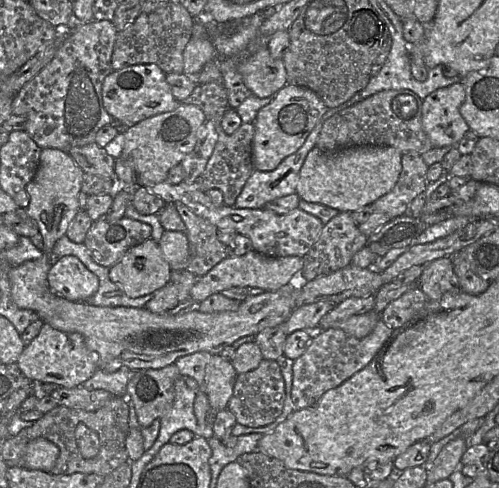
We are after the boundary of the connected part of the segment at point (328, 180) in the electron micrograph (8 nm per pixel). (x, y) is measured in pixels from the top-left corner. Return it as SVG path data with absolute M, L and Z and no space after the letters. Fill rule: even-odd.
M353 146L335 152L326 153L318 147L312 148L307 154L299 172L296 193L300 199L326 205L339 212L355 212L364 206L371 205L378 198L390 192L397 183L402 171L402 153L390 146Z

